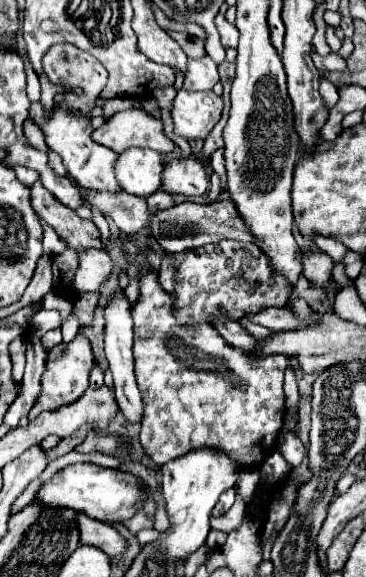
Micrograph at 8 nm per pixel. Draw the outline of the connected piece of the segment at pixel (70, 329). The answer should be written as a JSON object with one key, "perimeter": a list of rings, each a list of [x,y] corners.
{"perimeter":[[[70,315],[64,325],[62,325],[62,335],[64,335],[64,343],[66,341],[72,341],[76,335],[78,335],[78,325],[74,323],[74,315]]]}

